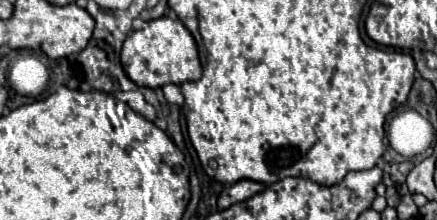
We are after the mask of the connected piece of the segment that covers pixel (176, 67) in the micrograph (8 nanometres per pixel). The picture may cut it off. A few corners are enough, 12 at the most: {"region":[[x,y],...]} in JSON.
{"region":[[166,16],[124,40],[120,62],[137,87],[198,80],[198,48]]}

